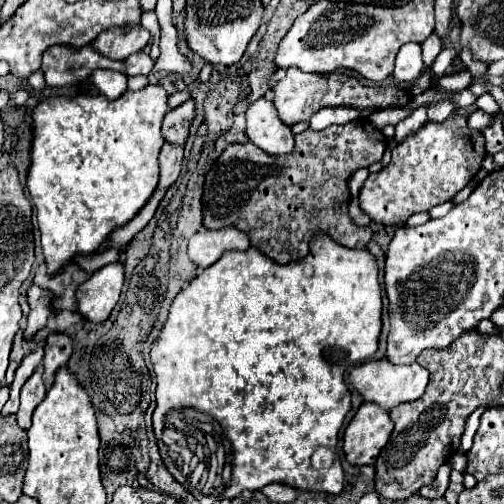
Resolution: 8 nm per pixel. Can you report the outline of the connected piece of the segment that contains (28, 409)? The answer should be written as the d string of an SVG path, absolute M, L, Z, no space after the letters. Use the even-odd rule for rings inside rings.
M38 367L32 373L32 377L24 383L22 393L20 393L20 409L18 409L16 417L18 417L18 425L22 429L30 427L32 413L38 407L38 403L44 399L44 395L46 395L46 389L44 389L44 383L42 383L42 367Z

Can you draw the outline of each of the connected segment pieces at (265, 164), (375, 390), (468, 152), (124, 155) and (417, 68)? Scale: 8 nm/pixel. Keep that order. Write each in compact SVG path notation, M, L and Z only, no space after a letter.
M360 117L358 121L350 121L346 125L330 125L324 131L306 129L304 133L296 135L294 151L284 157L266 155L258 147L254 147L254 143L228 145L216 159L204 181L202 225L206 229L236 227L248 233L252 247L264 251L266 257L270 257L276 263L290 263L306 257L310 253L310 243L318 233L326 233L336 243L342 243L348 249L362 249L370 241L372 229L356 227L350 221L348 217L350 193L346 181L356 169L370 167L372 163L380 161L384 149L386 149L386 137L364 117Z
M380 359L380 361L366 361L358 367L354 367L350 371L348 379L350 379L350 385L364 397L364 401L372 401L372 403L380 405L382 409L390 411L392 407L414 401L424 393L426 385L428 385L428 371L424 367L420 367L418 363L394 365L388 359Z
M448 117L442 123L426 123L416 135L398 143L392 161L378 173L370 173L360 189L360 209L380 225L404 225L404 221L420 211L450 201L480 171L484 159L484 139L480 131L466 127L466 117Z
M146 85L140 91L128 89L114 101L108 101L102 93L78 93L74 97L52 95L34 107L26 187L36 207L48 273L56 273L62 265L70 263L76 253L94 253L114 227L128 223L146 199L150 199L158 185L158 153L164 145L160 125L168 109L166 91L160 85Z
M406 43L406 45L402 45L402 49L398 51L398 57L396 57L394 79L398 83L414 81L414 79L420 77L422 69L424 69L422 47L418 43Z

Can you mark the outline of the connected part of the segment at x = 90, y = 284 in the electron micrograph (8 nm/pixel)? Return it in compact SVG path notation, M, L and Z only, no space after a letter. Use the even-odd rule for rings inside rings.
M110 263L94 271L76 289L76 311L90 323L102 323L120 299L124 285L124 267Z

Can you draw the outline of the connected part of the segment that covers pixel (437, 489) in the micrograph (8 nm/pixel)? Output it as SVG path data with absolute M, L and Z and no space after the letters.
M446 461L440 469L438 469L438 475L436 479L430 483L430 485L424 485L418 493L424 497L424 499L440 499L444 497L444 491L448 489L448 479L450 479L450 463Z

